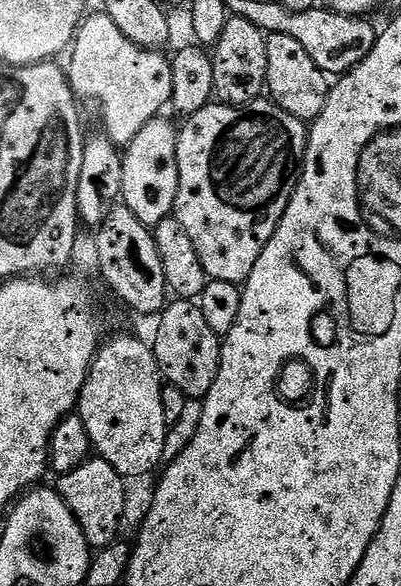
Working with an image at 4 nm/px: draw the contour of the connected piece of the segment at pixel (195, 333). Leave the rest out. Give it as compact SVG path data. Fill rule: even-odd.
M177 298L166 303L157 321L157 337L151 340L151 347L162 377L171 386L183 390L188 399L201 400L209 393L219 374L222 337L207 326L200 303L193 300Z

